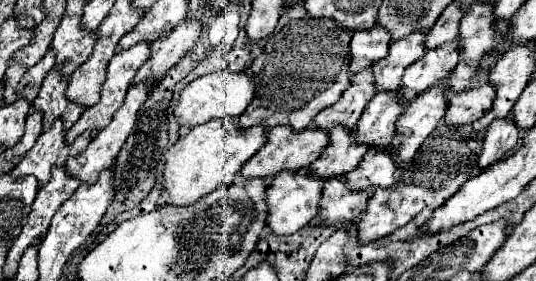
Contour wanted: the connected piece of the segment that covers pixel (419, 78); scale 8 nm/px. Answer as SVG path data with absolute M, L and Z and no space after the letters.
M460 38L446 42L438 48L430 48L422 60L410 64L404 72L400 94L406 100L412 100L426 88L432 88L438 80L448 76L452 68L458 64L460 56Z

